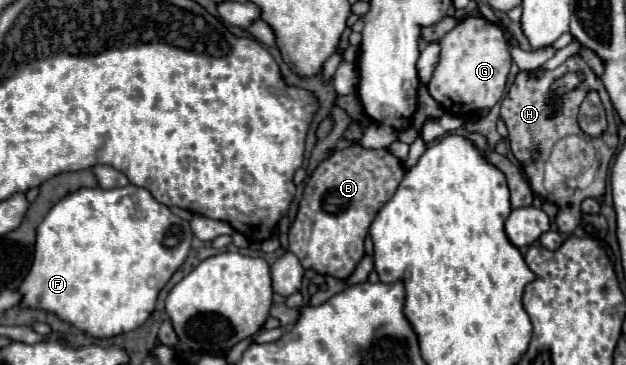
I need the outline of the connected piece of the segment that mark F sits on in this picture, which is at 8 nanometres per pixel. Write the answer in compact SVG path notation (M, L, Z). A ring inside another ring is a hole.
M136 185L108 191L100 187L78 189L58 201L38 225L30 273L16 289L22 295L20 307L50 311L94 339L110 339L134 331L150 317L160 289L184 263L190 251L190 241L192 229L188 221L176 217L142 187L140 191Z

